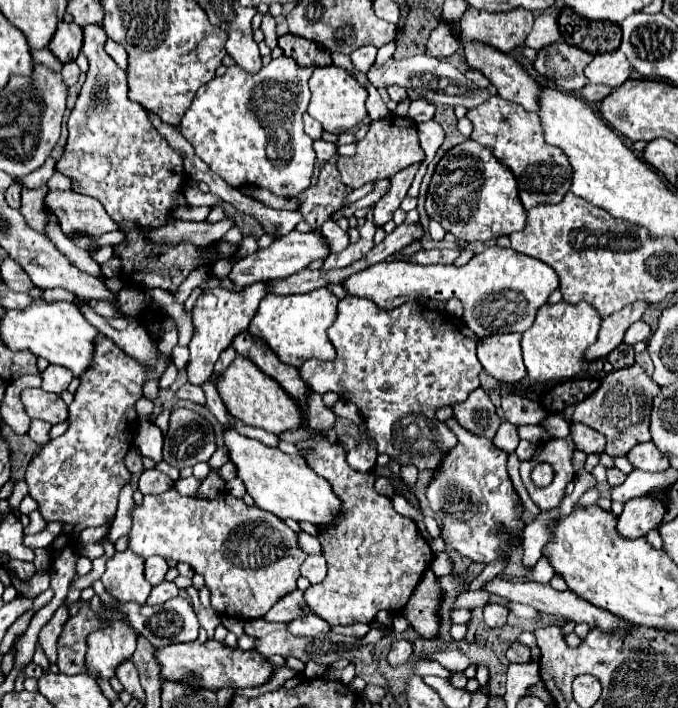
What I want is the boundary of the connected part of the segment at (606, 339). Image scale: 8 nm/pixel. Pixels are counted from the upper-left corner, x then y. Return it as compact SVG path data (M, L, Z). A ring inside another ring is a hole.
M636 301L632 305L626 305L624 309L612 313L610 317L606 317L602 321L600 333L596 343L586 351L586 361L594 361L598 357L608 355L610 351L614 351L622 341L624 341L624 333L628 331L628 327L636 321L642 319L644 311L650 307L650 303L642 303Z

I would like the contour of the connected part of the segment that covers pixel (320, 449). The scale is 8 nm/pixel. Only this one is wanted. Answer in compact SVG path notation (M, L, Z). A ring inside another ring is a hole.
M312 435L310 441L296 443L296 447L312 449L306 455L308 465L316 469L320 477L328 479L342 499L340 521L326 525L320 537L328 561L328 575L322 583L310 585L304 591L310 609L330 625L372 623L380 609L392 613L404 609L408 597L434 559L416 523L398 515L392 509L392 501L374 491L372 473L358 473L346 463L346 453L340 443L330 443L326 437Z

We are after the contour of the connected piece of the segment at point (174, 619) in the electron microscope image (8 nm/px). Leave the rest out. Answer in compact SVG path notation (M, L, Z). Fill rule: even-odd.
M94 581L92 583L92 589L100 595L100 601L106 601L108 605L112 607L118 607L122 613L126 613L128 617L128 623L140 633L144 635L156 649L158 647L164 647L164 645L170 645L170 643L188 643L188 641L196 641L198 639L198 617L192 609L192 605L184 599L184 597L174 597L172 601L166 601L164 605L156 605L156 607L150 607L150 605L138 605L138 603L118 603L116 599L112 599L104 587L102 587L102 581Z

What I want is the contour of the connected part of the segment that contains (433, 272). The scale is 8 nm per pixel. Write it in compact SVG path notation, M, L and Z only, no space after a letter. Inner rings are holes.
M490 247L478 255L474 255L464 267L456 265L418 265L410 261L382 261L376 265L370 265L368 269L354 273L352 277L342 281L344 289L350 295L372 299L380 309L396 309L404 305L406 301L416 301L418 297L430 297L436 301L448 301L452 297L460 299L464 305L464 321L468 329L472 329L480 339L494 335L494 333L524 333L532 323L536 311L548 301L548 297L558 289L558 277L554 269L550 269L546 263L522 255L514 249L502 249L502 247Z

